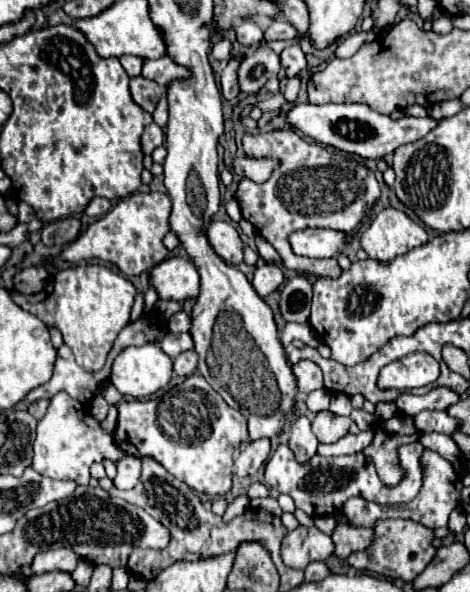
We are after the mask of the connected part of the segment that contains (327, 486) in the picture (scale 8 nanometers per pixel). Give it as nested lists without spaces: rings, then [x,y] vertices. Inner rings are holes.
[[[419,441],[399,447],[399,463],[403,465],[403,469],[407,469],[407,477],[395,489],[387,489],[379,481],[375,473],[375,465],[371,465],[371,461],[363,457],[363,453],[353,453],[343,457],[315,455],[307,463],[299,463],[293,451],[289,449],[289,445],[279,445],[273,457],[265,465],[265,485],[277,489],[279,493],[287,493],[295,501],[295,507],[311,517],[339,513],[349,497],[363,497],[365,501],[373,501],[379,505],[407,503],[419,493],[423,483],[423,465],[421,465],[423,451],[425,447]]]

